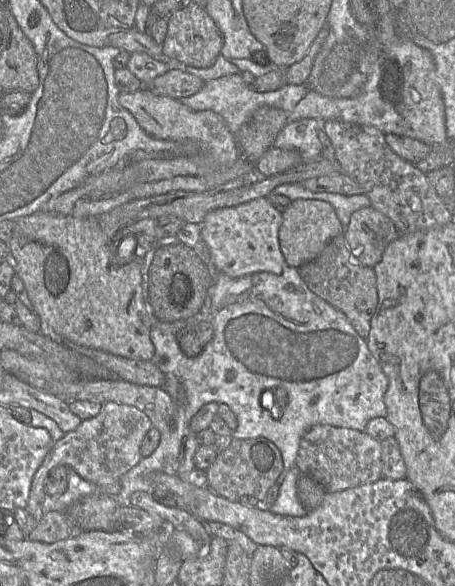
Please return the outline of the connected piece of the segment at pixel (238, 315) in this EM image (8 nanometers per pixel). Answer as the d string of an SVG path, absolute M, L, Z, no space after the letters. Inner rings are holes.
M185 223L184 226L178 231L176 235L176 240L187 245L188 247L195 250L195 252L199 255L199 257L204 261L204 263L208 266L210 272L213 275L214 283L209 289L208 299L210 301L210 311L211 314L211 323L214 328L213 339L205 346L203 351L196 357L188 357L186 356L177 341L176 335L165 332L157 325L153 325L150 329L150 339L155 347L155 354L153 359L151 360L165 375L166 382L163 386L163 389L172 397L174 402L177 405L177 391L180 386L183 386L186 392L187 402L185 407L178 406L177 409L177 418L173 431L171 433L160 434L160 442L156 450L148 457L141 458L139 463L130 469L127 473L125 473L120 478L121 483L121 491L118 495L118 498L122 498L123 500L129 500L130 496L136 491L144 491L147 492L150 489L157 488L150 480L149 475L153 472L174 472L175 473L175 465L178 459L178 455L181 449L181 444L183 442L183 438L189 433L190 426L188 425L188 420L198 412L198 410L205 404L215 402L226 404L232 412L237 417L237 428L232 432L233 439L249 439L249 438L258 438L263 437L270 441L272 441L280 450L282 460L283 460L283 470L280 476L277 479L277 484L280 485L281 481L288 483L288 487L292 482L293 475L297 479L300 476L301 472L298 467L295 465L296 457L300 445L300 441L303 435L313 426L315 425L330 425L334 427L343 427L348 429L354 429L358 431L364 431L368 422L377 417L385 417L387 415L387 409L384 402L384 395L388 389L388 378L383 372L381 366L377 362L377 360L371 354L366 340L362 338L351 325L347 317L344 313L334 308L332 305L327 303L325 300L314 294L305 284L305 282L300 277L298 269L295 267L287 266L280 275L276 275L270 272L257 272L253 274L248 274L239 278L231 278L224 273L219 272L212 261L209 249L205 242L201 237L201 224L197 223ZM277 387L282 387L287 391L288 394L288 402L282 412L281 418L279 420L273 420L271 418L270 412L265 409L260 402L261 394L265 390L273 390Z

